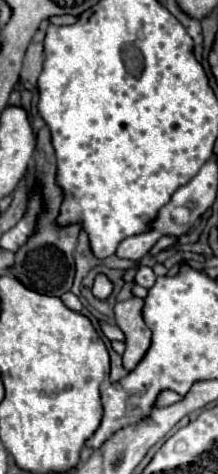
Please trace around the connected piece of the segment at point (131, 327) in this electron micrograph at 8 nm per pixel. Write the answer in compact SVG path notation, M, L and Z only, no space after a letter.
M129 298L125 302L115 304L115 324L125 334L125 352L123 352L123 368L131 372L139 360L147 354L151 346L151 330L143 322L141 316L143 300L141 298Z

